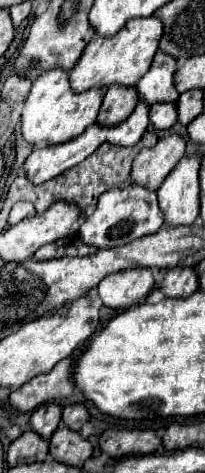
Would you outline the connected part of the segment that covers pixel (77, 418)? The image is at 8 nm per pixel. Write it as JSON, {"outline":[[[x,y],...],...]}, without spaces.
{"outline":[[[72,404],[72,406],[64,408],[62,424],[68,424],[70,428],[80,430],[88,422],[88,418],[90,418],[90,414],[88,414],[88,410],[86,410],[84,404]]]}

